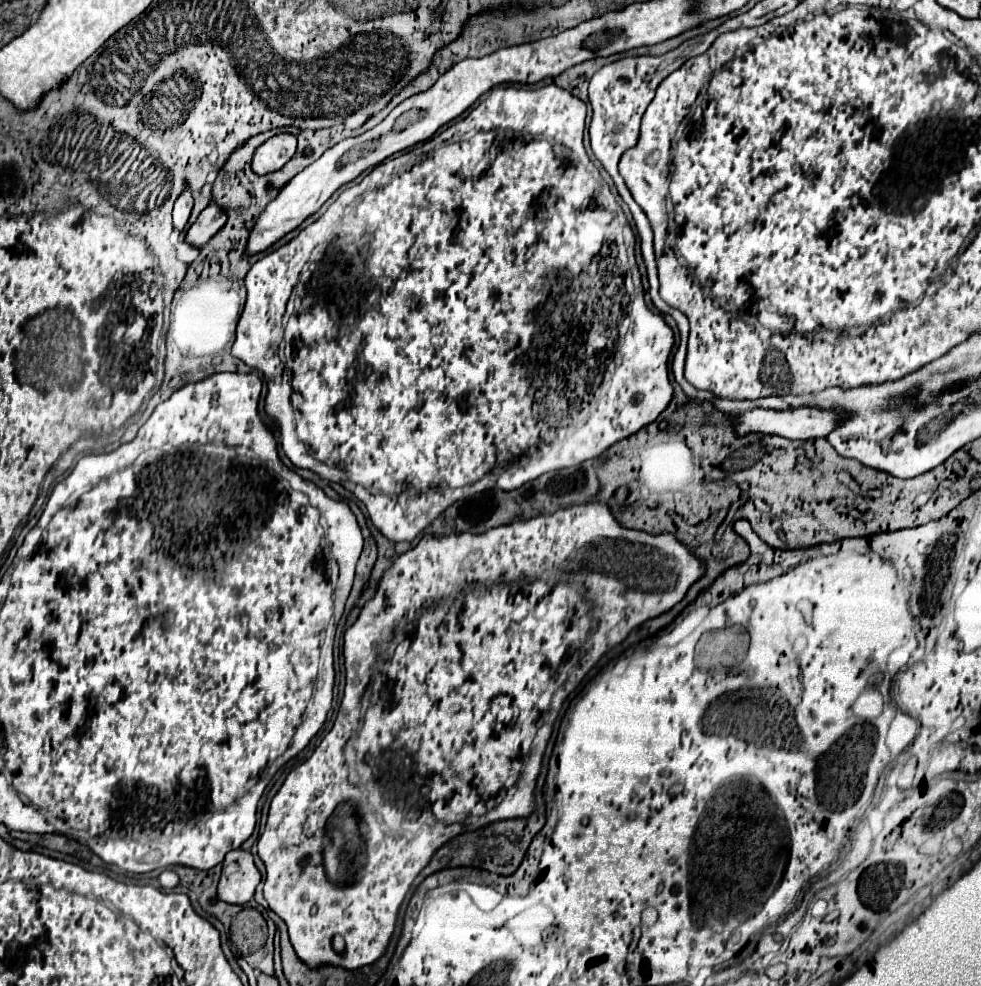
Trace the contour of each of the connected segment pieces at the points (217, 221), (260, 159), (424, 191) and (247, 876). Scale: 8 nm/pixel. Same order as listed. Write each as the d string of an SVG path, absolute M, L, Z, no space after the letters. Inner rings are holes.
M211 202L201 212L201 216L197 218L197 222L187 230L185 242L193 244L193 246L203 246L225 226L225 222L227 222L227 212L219 204Z
M279 134L269 138L253 156L253 170L259 176L281 170L295 154L297 138L293 134Z
M555 84L541 88L529 88L526 85L509 85L506 88L496 86L463 120L457 120L449 128L441 130L429 142L415 146L397 158L389 158L377 164L363 178L361 184L355 184L341 192L341 196L317 222L301 230L299 236L293 238L289 244L271 254L265 254L257 264L253 264L245 278L247 304L237 324L237 338L231 354L247 366L263 372L269 386L265 412L273 416L281 426L281 446L285 454L295 466L301 464L297 468L307 468L321 478L329 482L339 482L347 490L351 490L367 506L371 522L391 542L413 542L425 530L425 526L429 526L441 512L445 512L447 506L457 500L467 500L491 488L517 490L545 472L563 470L589 458L597 458L615 442L629 438L639 428L657 420L657 416L673 400L673 386L669 382L667 370L667 360L675 342L673 330L665 324L661 314L651 312L643 300L641 274L635 262L633 230L615 196L611 194L609 184L601 178L599 170L593 166L583 148L585 114L585 104ZM295 284L295 310L285 326L285 356L291 358L287 368L289 372L293 372L289 378L289 388L291 404L297 418L297 434L293 410L289 408L289 404L281 408L281 372L284 371L284 364L281 364L281 358L277 356L279 344L283 342L281 320ZM339 324L345 326L343 332L339 332Z
M239 848L235 852L229 852L223 860L217 898L227 904L243 906L253 898L259 882L261 882L261 874L253 864L251 852L245 852Z

